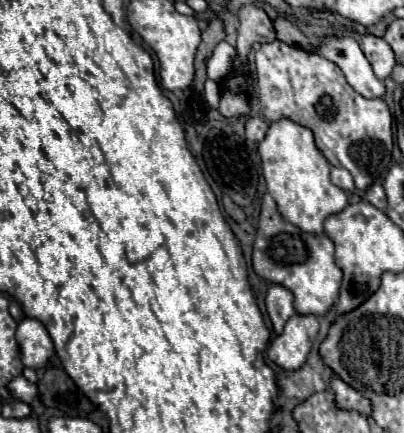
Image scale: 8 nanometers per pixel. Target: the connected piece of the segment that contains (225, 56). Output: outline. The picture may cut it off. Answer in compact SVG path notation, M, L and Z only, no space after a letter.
M220 42L212 54L212 58L208 60L208 78L220 82L232 68L232 62L236 58L234 48L228 42Z

